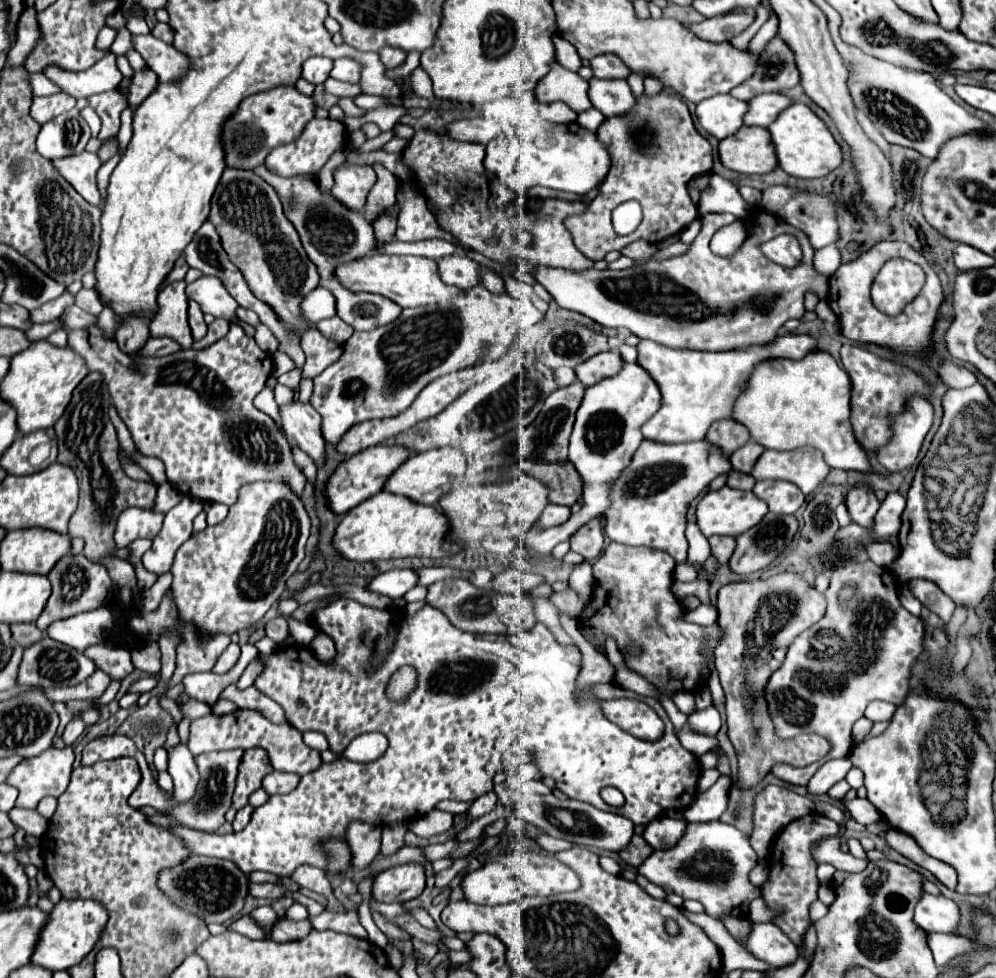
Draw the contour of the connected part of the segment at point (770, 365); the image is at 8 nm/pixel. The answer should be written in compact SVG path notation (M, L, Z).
M823 350L809 352L803 360L771 360L761 362L759 368L751 374L751 386L739 396L739 402L735 402L733 420L741 422L749 428L751 438L759 442L765 448L771 450L795 450L801 446L815 446L823 452L827 464L831 468L843 468L843 470L857 470L857 472L875 472L867 452L857 444L851 424L849 424L849 396L851 382L847 378L847 372L841 370L837 360Z

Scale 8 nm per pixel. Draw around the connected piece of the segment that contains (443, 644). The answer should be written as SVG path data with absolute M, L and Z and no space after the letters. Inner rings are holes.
M351 598L335 600L331 606L327 606L327 610L319 610L319 614L315 614L315 622L335 642L337 656L333 664L321 664L315 660L307 646L285 646L275 654L261 656L265 670L255 680L255 688L275 700L285 710L287 722L297 730L317 730L325 734L333 752L341 754L359 734L381 732L389 740L385 754L379 760L367 764L351 760L321 764L317 770L303 776L291 794L269 796L263 806L253 810L251 822L241 832L231 832L225 836L207 834L177 826L167 816L151 816L151 822L159 822L159 826L181 836L193 854L233 860L245 874L253 870L265 870L277 876L289 876L301 864L325 868L327 860L321 844L327 838L345 838L345 822L361 820L375 826L387 826L403 818L419 818L445 798L473 802L493 788L493 776L499 770L511 770L521 762L535 762L541 774L551 776L557 788L569 798L583 800L599 810L631 818L633 824L649 824L671 808L685 810L697 794L697 776L701 766L697 766L695 756L681 746L663 706L655 698L639 696L631 690L623 690L617 684L595 684L583 690L583 702L577 702L573 692L575 676L581 668L581 652L575 646L561 646L541 622L533 630L519 636L471 634L455 628L449 618L431 604L425 604L421 612L407 620L397 608L377 610ZM389 624L401 624L395 648L385 656L385 662L375 672L367 674L365 662L375 656L375 642L386 634ZM403 664L415 664L419 672L419 684L405 702L391 702L385 698L385 688L391 674ZM595 696L603 700L639 698L641 702L649 704L665 722L665 734L659 740L649 742L623 732L603 716L601 706L593 700ZM605 786L613 786L625 796L625 804L621 808L601 802L599 792Z

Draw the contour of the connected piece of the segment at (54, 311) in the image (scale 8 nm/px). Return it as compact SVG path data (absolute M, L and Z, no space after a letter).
M65 292L65 294L59 296L57 300L51 300L51 302L43 304L43 306L35 308L35 310L29 310L29 320L31 320L31 324L43 324L43 322L57 320L57 318L61 316L61 312L63 312L67 306L71 306L73 302L75 302L73 294Z

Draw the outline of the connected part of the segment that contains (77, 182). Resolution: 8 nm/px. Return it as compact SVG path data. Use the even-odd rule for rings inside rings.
M83 152L71 158L61 158L55 162L55 168L61 172L61 176L93 206L101 206L101 194L97 188L97 170L101 166L101 160L97 154Z

